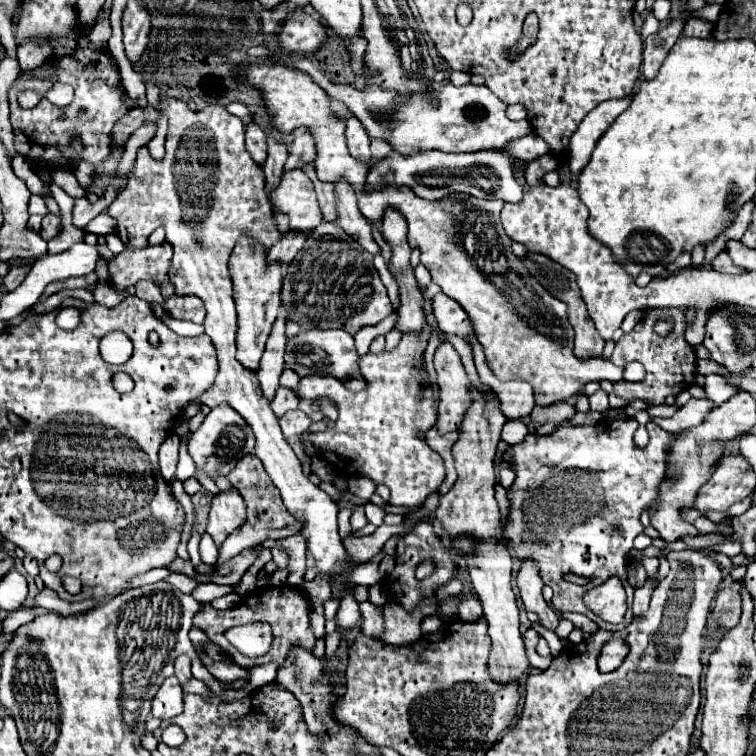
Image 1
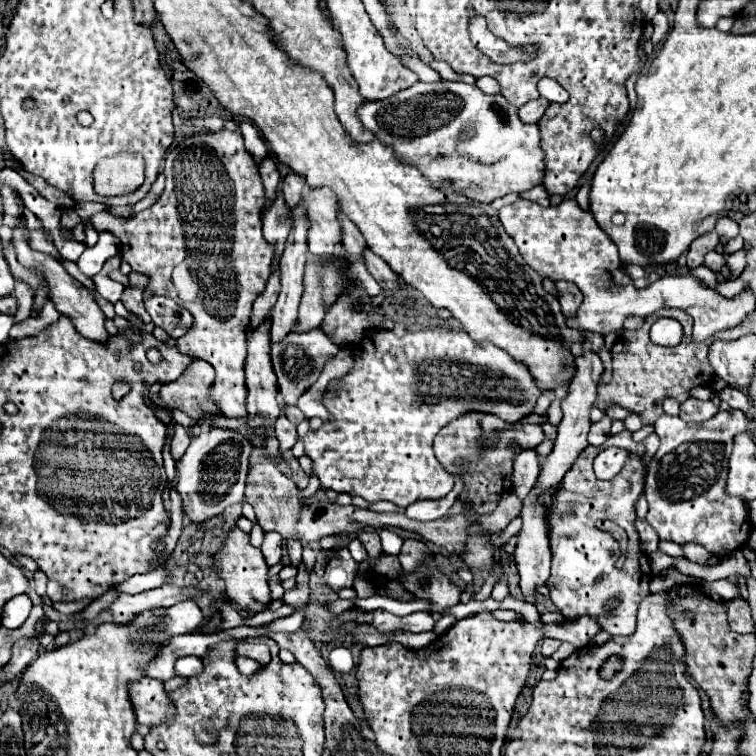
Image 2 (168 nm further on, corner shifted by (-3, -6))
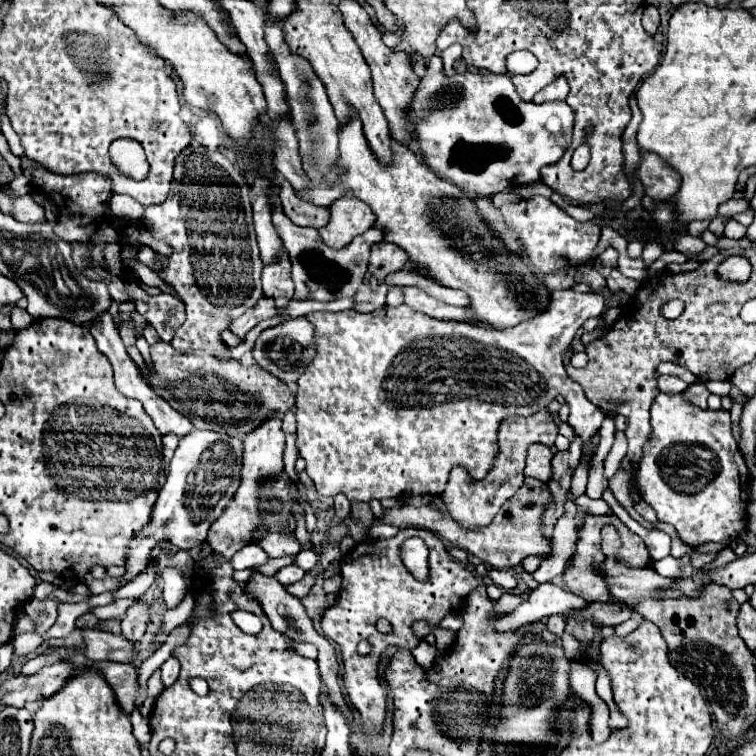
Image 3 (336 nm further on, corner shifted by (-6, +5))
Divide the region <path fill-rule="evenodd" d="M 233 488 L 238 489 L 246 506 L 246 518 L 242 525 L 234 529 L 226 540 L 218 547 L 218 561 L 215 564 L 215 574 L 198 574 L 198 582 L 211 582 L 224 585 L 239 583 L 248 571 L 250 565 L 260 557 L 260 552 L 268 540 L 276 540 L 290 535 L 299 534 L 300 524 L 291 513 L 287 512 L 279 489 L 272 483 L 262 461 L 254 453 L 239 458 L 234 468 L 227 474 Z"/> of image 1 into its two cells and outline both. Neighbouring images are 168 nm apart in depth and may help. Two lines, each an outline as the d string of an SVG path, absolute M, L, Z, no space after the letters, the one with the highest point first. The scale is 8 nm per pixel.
M254 453L239 458L234 468L227 474L233 488L238 489L246 506L246 518L242 525L234 529L218 547L218 561L215 566L233 560L239 553L250 547L264 545L268 540L276 540L299 534L300 524L291 513L287 512L279 489L272 483L262 461Z
M264 545L244 549L237 557L234 557L233 560L215 566L215 574L198 574L195 579L198 582L211 582L234 586L244 577L250 565L254 565L254 561L260 557L263 546Z

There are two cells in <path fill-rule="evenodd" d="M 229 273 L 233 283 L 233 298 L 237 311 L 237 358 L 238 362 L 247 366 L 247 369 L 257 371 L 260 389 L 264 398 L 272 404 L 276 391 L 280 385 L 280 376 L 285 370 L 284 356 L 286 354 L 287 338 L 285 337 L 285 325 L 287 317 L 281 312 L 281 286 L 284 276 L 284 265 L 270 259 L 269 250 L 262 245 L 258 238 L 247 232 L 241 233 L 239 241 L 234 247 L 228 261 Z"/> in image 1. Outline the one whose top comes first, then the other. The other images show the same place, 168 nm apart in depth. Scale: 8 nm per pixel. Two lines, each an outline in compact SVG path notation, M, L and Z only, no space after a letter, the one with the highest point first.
M247 232L241 233L228 261L233 283L233 298L237 311L237 358L247 369L257 371L273 323L281 314L281 286L284 265L270 259L269 250L258 238Z
M282 313L279 314L276 322L273 323L273 329L271 329L257 370L260 389L269 404L272 404L272 400L276 396L280 385L280 376L285 370L284 356L287 345L285 325L287 323L287 317Z

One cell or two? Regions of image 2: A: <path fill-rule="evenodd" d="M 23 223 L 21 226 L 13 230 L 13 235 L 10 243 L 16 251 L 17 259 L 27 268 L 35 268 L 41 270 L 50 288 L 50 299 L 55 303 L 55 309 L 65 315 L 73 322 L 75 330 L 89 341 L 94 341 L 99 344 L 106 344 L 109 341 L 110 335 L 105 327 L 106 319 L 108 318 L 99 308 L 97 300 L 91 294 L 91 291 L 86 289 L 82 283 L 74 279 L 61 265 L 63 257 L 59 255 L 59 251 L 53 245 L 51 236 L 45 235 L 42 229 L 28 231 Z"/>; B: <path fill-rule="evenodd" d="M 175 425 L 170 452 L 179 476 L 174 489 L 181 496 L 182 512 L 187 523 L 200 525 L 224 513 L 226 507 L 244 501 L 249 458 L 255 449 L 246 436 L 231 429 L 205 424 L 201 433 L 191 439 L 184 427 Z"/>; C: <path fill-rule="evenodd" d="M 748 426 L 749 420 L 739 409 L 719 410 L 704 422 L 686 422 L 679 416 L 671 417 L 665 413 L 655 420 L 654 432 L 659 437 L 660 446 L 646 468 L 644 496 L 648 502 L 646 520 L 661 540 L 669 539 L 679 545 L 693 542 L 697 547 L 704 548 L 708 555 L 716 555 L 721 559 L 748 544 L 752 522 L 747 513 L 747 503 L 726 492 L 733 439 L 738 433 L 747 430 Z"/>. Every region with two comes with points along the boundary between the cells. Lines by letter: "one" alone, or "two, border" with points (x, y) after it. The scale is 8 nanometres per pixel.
A: two, border (28, 231), (26, 233), (26, 240), (34, 250), (45, 252), (59, 261)
B: two, border (191, 439), (184, 451), (176, 462)
C: one

